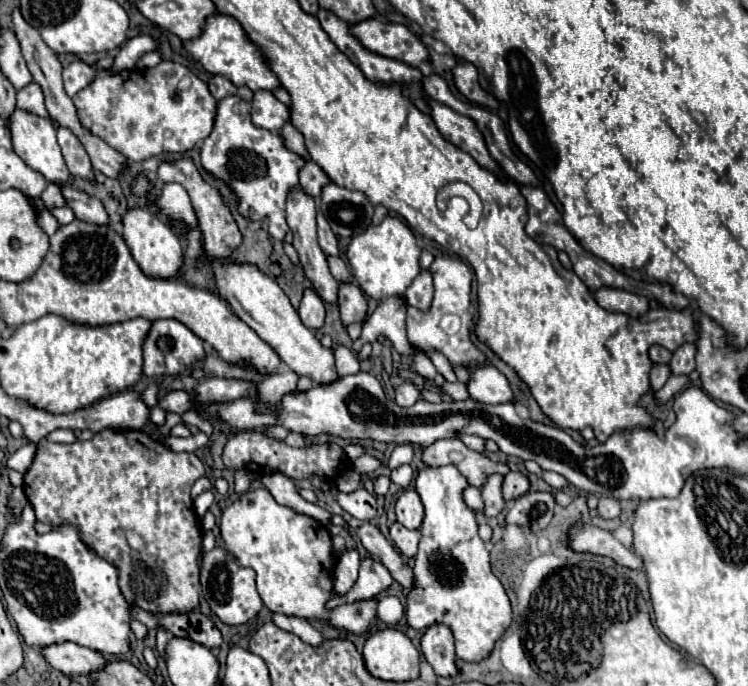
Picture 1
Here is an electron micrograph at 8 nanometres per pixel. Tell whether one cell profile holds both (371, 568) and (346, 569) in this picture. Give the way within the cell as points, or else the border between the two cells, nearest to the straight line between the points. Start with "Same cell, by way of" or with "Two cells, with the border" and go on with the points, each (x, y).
Two cells, with the border (337, 595), (340, 597), (345, 596), (353, 588), (356, 578), (358, 578), (358, 570), (360, 567), (362, 556)

